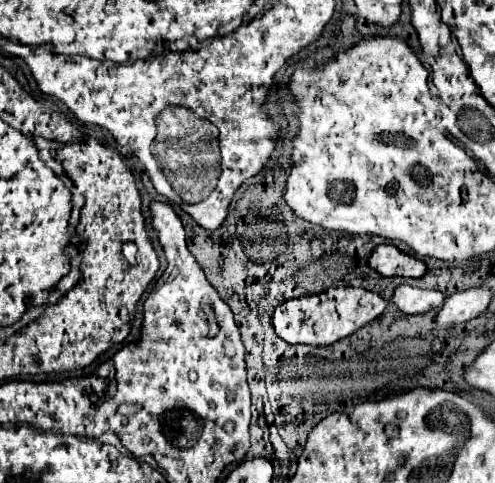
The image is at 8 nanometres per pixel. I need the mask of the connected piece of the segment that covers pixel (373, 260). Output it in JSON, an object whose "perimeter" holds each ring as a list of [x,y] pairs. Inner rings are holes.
{"perimeter":[[[378,245],[370,255],[370,267],[384,277],[424,277],[426,263],[402,253],[394,245]]]}

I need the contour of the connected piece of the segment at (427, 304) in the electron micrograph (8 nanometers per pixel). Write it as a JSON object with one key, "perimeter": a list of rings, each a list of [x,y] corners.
{"perimeter":[[[400,285],[396,287],[392,301],[398,305],[402,313],[416,315],[440,307],[444,303],[444,295],[434,289],[416,289],[410,285]]]}

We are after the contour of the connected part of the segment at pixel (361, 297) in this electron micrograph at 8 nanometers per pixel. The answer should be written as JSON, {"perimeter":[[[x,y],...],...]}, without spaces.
{"perimeter":[[[336,287],[318,295],[306,295],[284,301],[276,307],[272,323],[276,335],[290,345],[328,346],[374,321],[386,309],[386,305],[388,301],[384,301],[372,291],[356,287]]]}

